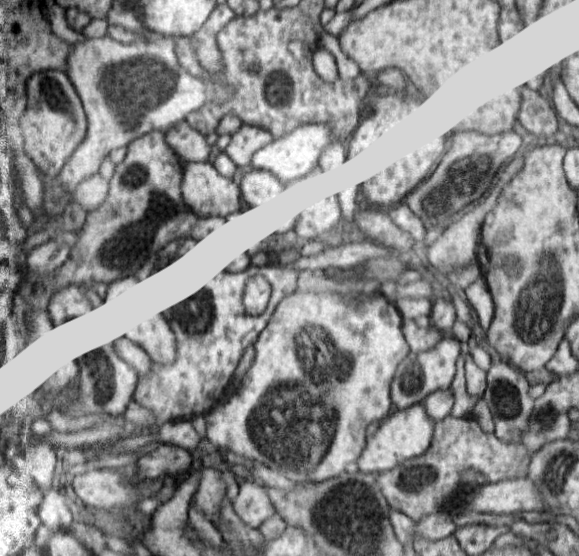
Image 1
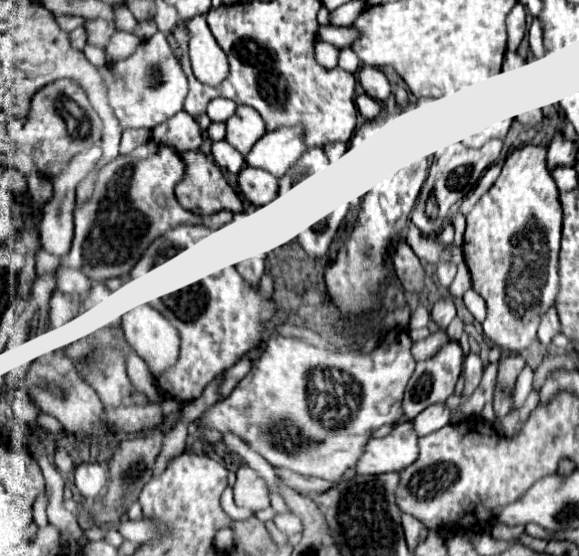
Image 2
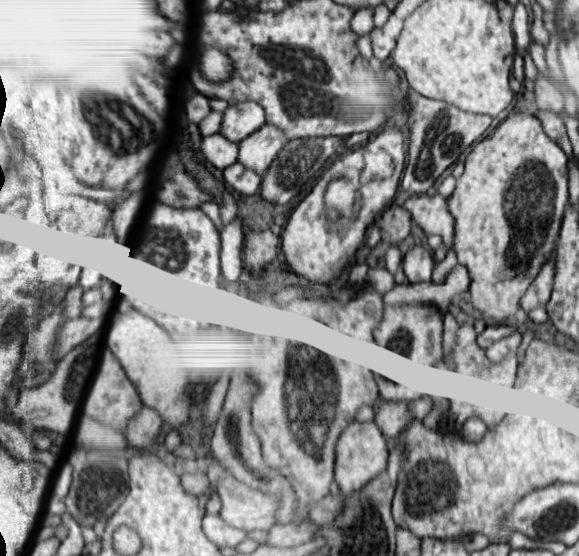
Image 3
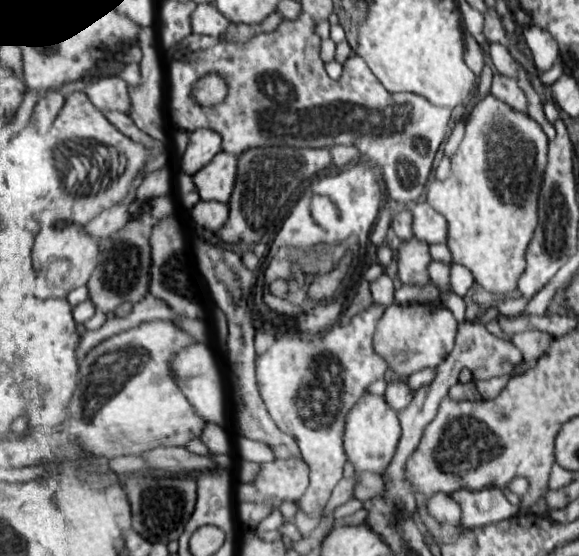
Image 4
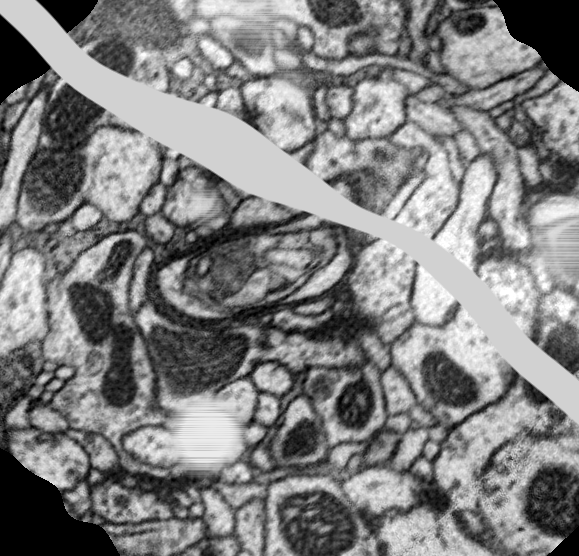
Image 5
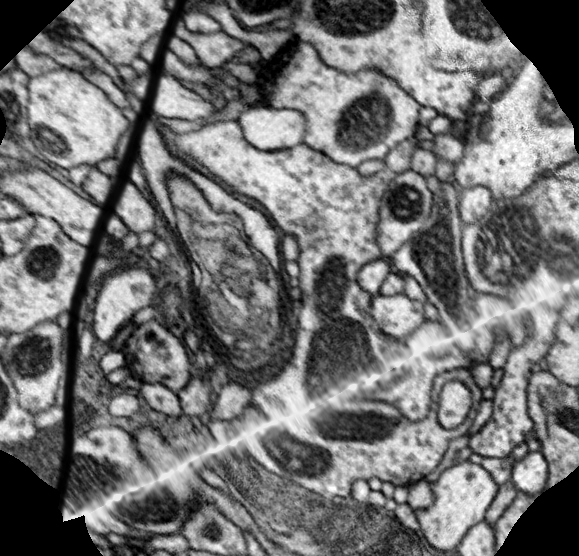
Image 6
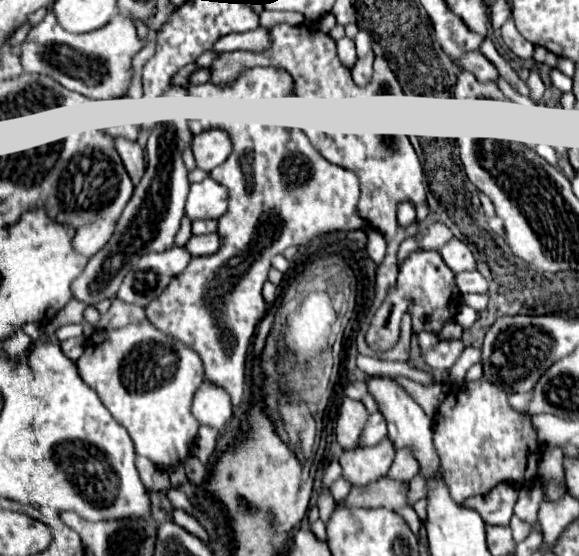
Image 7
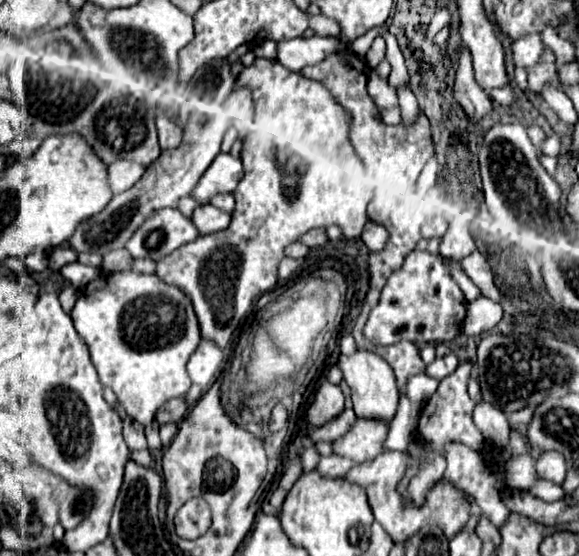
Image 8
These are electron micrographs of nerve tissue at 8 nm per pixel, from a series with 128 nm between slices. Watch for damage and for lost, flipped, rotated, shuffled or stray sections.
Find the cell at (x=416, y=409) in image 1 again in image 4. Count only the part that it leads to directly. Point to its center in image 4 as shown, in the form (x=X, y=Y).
(x=373, y=434)

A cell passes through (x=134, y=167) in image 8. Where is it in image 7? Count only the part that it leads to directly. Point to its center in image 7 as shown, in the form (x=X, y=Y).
(x=89, y=241)

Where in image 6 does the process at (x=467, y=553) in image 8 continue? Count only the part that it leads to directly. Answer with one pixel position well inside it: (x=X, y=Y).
(x=9, y=208)

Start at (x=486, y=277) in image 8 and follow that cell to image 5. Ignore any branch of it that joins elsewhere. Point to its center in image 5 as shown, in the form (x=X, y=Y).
(x=153, y=202)

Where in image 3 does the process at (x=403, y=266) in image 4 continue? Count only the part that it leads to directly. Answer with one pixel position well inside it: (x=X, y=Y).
(x=418, y=265)

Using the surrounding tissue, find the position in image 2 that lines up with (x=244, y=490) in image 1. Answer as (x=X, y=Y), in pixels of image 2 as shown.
(x=235, y=480)

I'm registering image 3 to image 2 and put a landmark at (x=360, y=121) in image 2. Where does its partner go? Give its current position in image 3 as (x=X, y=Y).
(x=369, y=117)

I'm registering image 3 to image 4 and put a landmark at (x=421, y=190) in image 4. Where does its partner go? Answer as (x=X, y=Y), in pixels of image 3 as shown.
(x=434, y=189)

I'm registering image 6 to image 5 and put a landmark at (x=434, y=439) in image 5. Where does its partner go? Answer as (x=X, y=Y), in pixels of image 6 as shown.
(x=427, y=120)

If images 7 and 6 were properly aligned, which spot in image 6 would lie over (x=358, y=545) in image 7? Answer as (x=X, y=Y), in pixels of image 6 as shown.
(x=99, y=125)

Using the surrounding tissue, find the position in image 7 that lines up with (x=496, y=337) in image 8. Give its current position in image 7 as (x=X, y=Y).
(x=498, y=316)

